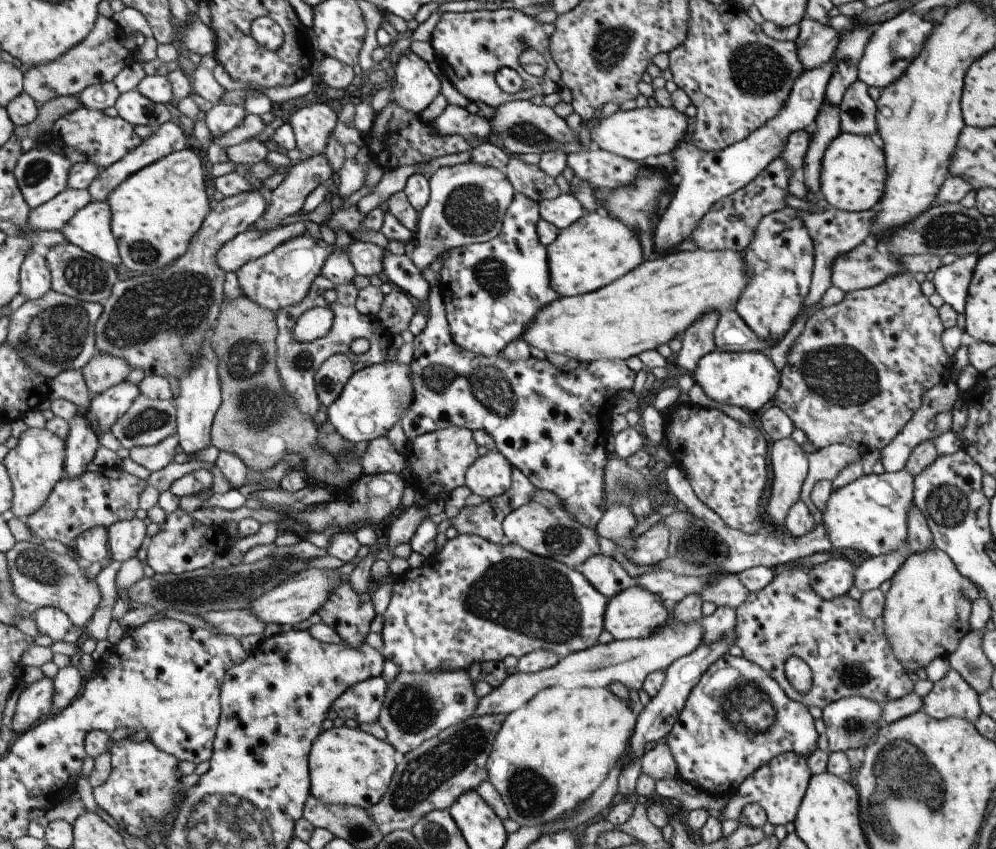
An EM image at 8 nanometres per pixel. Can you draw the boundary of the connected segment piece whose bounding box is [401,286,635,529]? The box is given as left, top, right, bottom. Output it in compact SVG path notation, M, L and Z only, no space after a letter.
M432 287L430 290L430 297L428 300L429 306L429 322L426 329L414 337L415 352L411 362L412 371L414 372L414 389L416 392L416 399L403 415L401 426L405 432L408 443L418 439L419 436L438 431L439 429L446 429L449 427L465 427L473 430L484 430L496 442L497 450L501 451L521 472L526 473L528 477L534 482L536 489L543 489L544 491L553 492L562 502L561 508L565 509L567 513L571 513L579 522L590 529L596 529L597 521L601 518L603 508L600 506L602 501L602 474L608 457L608 452L605 445L610 437L607 429L606 415L607 412L615 406L617 402L617 392L631 391L633 386L633 378L635 373L625 364L624 360L603 360L599 359L594 362L579 363L576 369L569 372L559 371L547 361L547 359L536 359L529 357L525 360L518 360L511 362L503 354L488 357L485 355L478 355L474 352L466 351L455 342L452 335L451 325L448 321L446 304L442 297L440 287Z

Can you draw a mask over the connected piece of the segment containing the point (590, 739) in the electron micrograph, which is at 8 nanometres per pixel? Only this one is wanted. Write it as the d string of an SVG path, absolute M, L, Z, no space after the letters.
M556 685L537 692L523 708L507 718L488 760L489 781L501 793L510 818L521 827L537 827L559 819L583 803L626 750L637 715L637 710L613 695L608 687L564 689Z

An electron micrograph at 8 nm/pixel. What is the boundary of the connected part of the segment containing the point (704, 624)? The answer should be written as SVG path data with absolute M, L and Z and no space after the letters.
M718 606L714 612L706 617L701 617L697 624L702 635L700 636L701 645L710 645L734 630L736 618L734 609Z

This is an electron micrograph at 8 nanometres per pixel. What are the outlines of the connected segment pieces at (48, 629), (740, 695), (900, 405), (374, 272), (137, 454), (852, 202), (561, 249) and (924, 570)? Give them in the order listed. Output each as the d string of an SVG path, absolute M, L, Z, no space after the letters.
M60 608L35 609L33 618L42 634L52 638L54 642L79 642L81 634L84 633L83 627L78 627Z
M725 652L705 669L705 672L700 676L699 682L689 691L687 701L679 711L675 724L673 724L671 730L667 733L665 744L673 757L677 777L695 783L699 790L703 790L706 793L727 797L733 796L736 793L738 786L745 780L746 776L749 776L749 774L755 772L759 767L762 767L768 760L771 760L781 753L795 753L800 757L807 758L809 754L817 748L815 742L819 734L815 730L813 721L814 718L811 717L811 714L807 711L807 707L787 698L787 695L781 690L781 687L763 669L745 660L742 656L734 657L728 652Z
M901 272L888 277L882 283L874 287L846 292L844 297L837 304L822 307L805 322L805 327L801 331L801 334L787 353L787 361L779 375L779 388L775 391L773 404L787 415L792 428L799 428L799 430L805 434L806 441L809 442L813 448L816 448L816 451L833 443L846 444L858 450L860 454L872 448L880 450L880 448L884 447L913 416L913 413L920 405L920 398L923 392L929 387L949 379L951 360L950 356L943 350L943 345L940 341L940 336L943 331L944 328L937 315L937 309L929 305L927 297L923 296L923 293L920 291L920 284L913 279L910 273Z
M354 240L349 246L350 257L358 274L373 278L384 272L386 250L372 243Z
M171 435L155 446L133 447L129 457L136 463L144 466L149 471L163 470L173 462L175 448L180 445L178 435Z
M840 132L830 140L820 162L819 197L840 211L866 211L882 197L885 179L884 152L877 138Z
M602 211L585 212L574 223L559 231L556 239L546 246L548 264L551 276L551 288L561 297L584 295L597 291L619 277L626 275L630 270L638 267L644 260L639 239L633 230L619 219L609 216Z
M929 550L909 554L903 564L890 578L890 586L884 594L882 608L883 634L888 642L892 655L901 663L903 670L914 672L925 668L933 658L947 657L959 644L959 641L970 631L968 616L972 602L979 598L977 587L954 567L951 559L942 550Z

